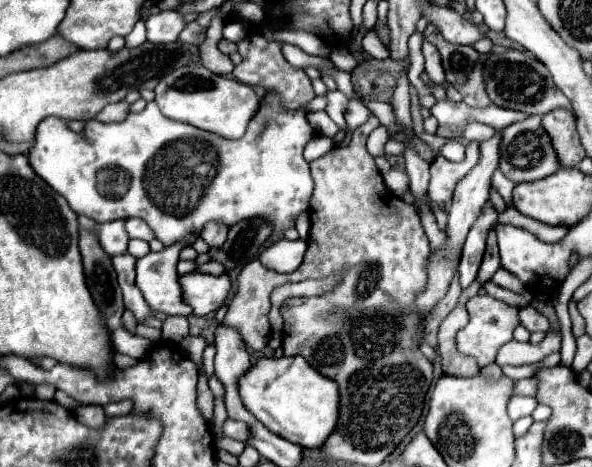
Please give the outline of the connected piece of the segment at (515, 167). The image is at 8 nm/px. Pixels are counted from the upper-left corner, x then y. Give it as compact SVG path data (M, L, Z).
M530 116L526 120L522 120L518 124L512 124L512 126L502 130L500 166L498 168L514 184L542 180L542 178L550 176L550 174L554 174L556 170L560 170L560 164L556 160L556 154L554 154L554 148L550 144L550 138L548 138L548 134L544 132L544 128L540 124L540 116Z

